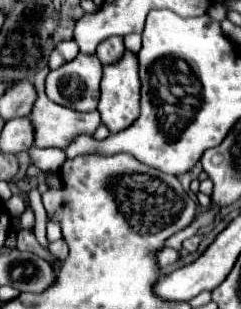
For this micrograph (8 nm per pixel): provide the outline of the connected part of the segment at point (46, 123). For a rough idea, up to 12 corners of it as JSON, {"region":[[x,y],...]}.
{"region":[[41,69],[33,83],[35,147],[65,149],[77,135],[93,135],[99,111],[79,113],[47,99]]}

